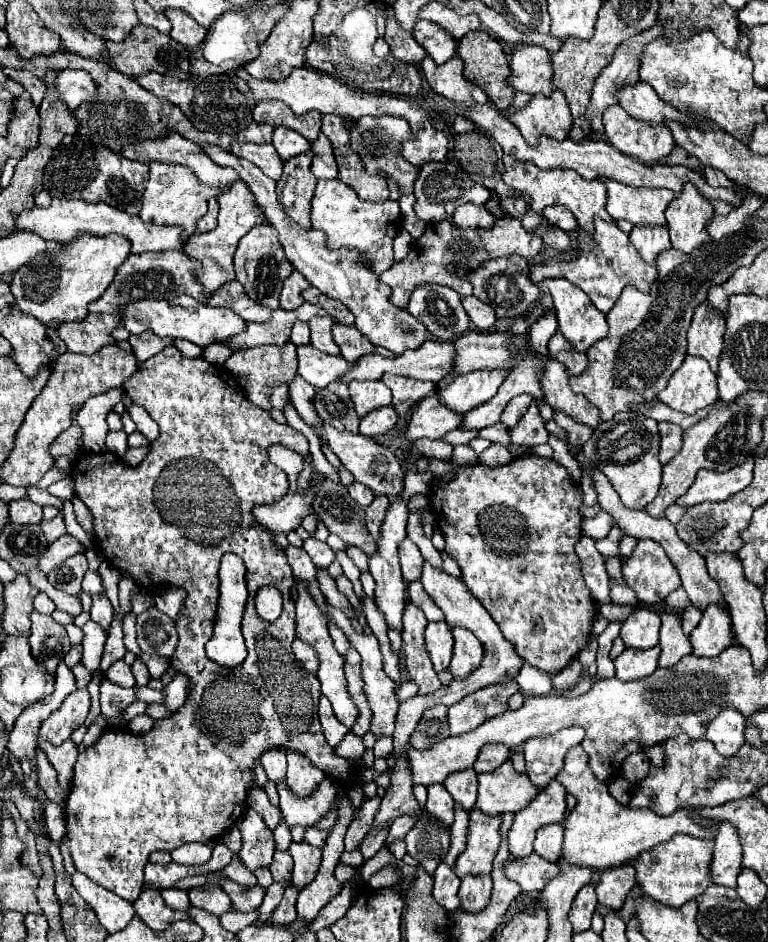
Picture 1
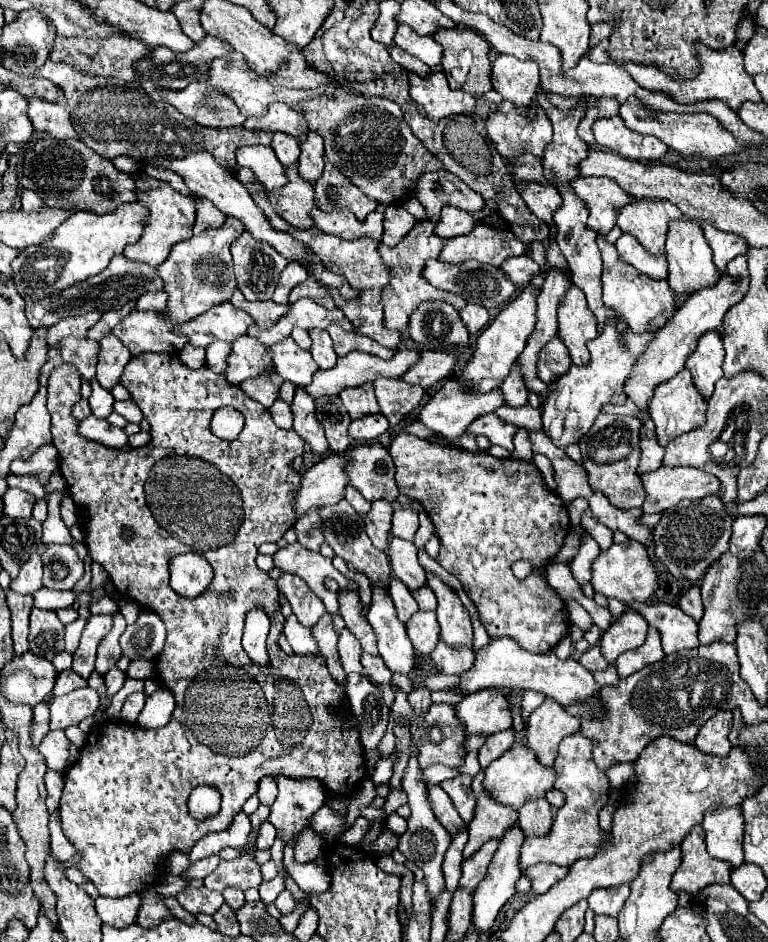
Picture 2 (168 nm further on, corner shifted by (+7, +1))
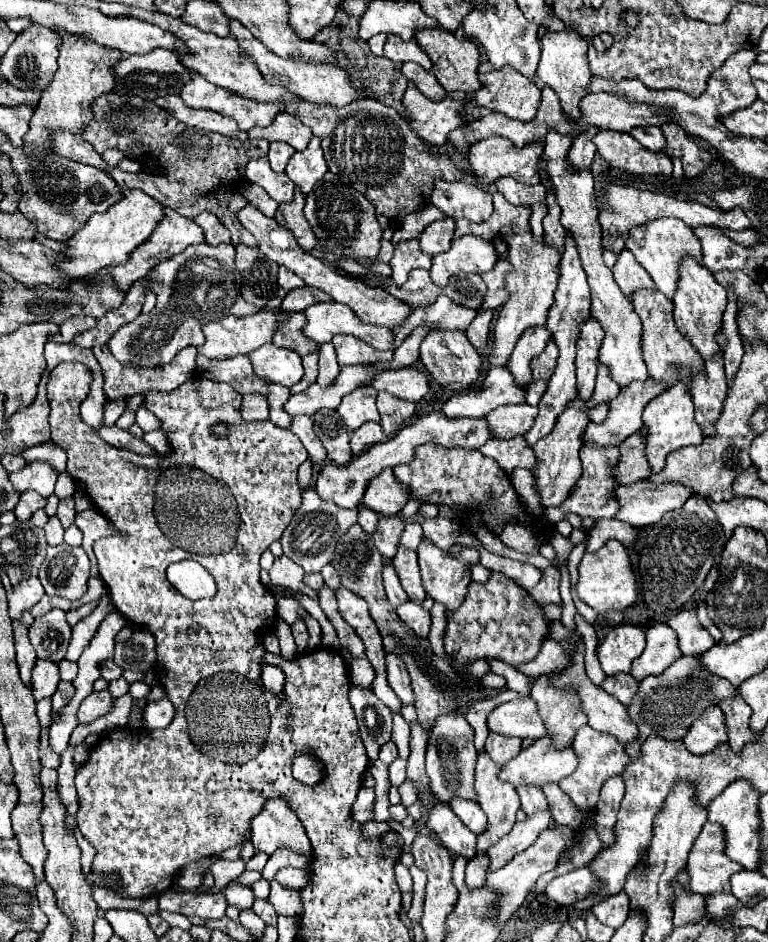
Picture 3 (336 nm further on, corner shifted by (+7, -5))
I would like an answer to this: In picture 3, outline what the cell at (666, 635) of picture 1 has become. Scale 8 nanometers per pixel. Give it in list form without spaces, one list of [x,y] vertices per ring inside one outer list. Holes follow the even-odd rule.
[[[696,609],[680,611],[678,615],[670,617],[666,621],[668,627],[672,627],[678,635],[678,647],[682,655],[698,655],[706,653],[710,647],[714,647],[714,639],[710,639],[708,631],[698,623]]]

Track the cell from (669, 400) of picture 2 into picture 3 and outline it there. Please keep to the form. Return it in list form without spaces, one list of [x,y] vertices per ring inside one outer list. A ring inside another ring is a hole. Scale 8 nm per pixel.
[[[678,383],[670,389],[666,389],[662,395],[652,399],[644,407],[644,425],[648,427],[648,437],[646,437],[646,457],[654,473],[662,471],[664,461],[670,451],[676,451],[684,445],[698,445],[702,443],[704,435],[700,425],[694,421],[694,405],[692,405],[692,395],[686,389],[686,383]]]

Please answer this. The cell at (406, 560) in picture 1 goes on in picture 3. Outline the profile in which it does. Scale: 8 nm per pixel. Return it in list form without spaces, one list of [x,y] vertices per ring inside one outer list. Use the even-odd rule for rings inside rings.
[[[400,545],[398,547],[398,553],[392,559],[392,567],[396,569],[396,573],[400,577],[400,583],[402,583],[404,591],[408,593],[410,601],[422,603],[424,597],[426,597],[426,593],[424,593],[424,587],[422,587],[422,579],[418,575],[416,553]]]

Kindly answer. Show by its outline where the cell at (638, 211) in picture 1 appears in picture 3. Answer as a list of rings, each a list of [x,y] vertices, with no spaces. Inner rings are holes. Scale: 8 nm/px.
[[[654,219],[642,225],[636,225],[630,229],[628,239],[626,239],[626,249],[632,251],[632,255],[636,257],[636,261],[650,273],[650,277],[654,279],[658,291],[662,291],[668,299],[672,299],[674,289],[676,289],[676,281],[678,281],[678,261],[682,259],[682,255],[692,255],[700,261],[700,243],[698,237],[692,235],[692,229],[682,223],[682,219]]]

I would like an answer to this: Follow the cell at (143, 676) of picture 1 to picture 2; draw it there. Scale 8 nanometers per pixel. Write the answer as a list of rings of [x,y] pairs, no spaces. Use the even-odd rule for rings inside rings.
[[[132,661],[128,667],[128,677],[136,677],[136,679],[150,679],[154,677],[154,663],[152,661]]]

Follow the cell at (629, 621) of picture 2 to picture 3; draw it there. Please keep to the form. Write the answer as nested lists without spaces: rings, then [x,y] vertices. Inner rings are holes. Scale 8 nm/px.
[[[622,623],[608,631],[602,645],[598,647],[598,659],[606,675],[628,673],[630,663],[644,651],[646,639],[638,625]]]

